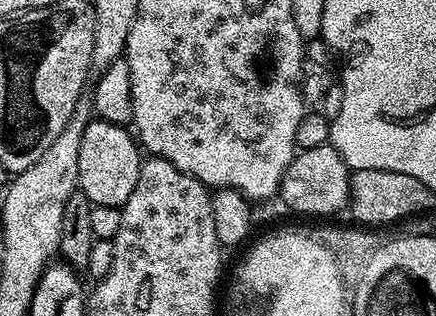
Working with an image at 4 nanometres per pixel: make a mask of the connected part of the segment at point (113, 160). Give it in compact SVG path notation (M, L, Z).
M98 117L93 118L81 137L78 190L82 191L84 197L93 205L126 208L131 194L141 187L139 155L141 156L140 144L126 126Z

